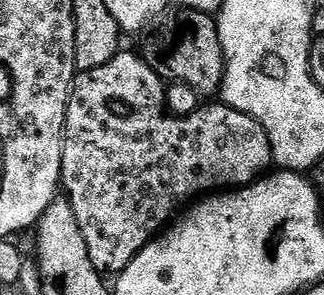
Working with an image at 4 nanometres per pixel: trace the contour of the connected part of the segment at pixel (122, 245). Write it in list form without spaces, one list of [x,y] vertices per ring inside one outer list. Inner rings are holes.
[[[119,52],[112,60],[108,60],[108,64],[100,64],[100,68],[83,70],[75,77],[74,84],[70,87],[70,103],[66,109],[66,131],[62,137],[62,180],[60,186],[65,197],[69,198],[72,204],[72,212],[76,212],[76,224],[80,224],[80,232],[84,232],[84,243],[87,244],[88,256],[91,257],[92,264],[101,275],[117,276],[121,274],[122,269],[149,244],[150,239],[155,237],[183,207],[193,203],[199,196],[205,195],[207,192],[225,192],[231,188],[248,186],[271,169],[270,141],[262,125],[252,116],[234,110],[231,106],[225,104],[210,105],[214,104],[199,105],[198,109],[192,111],[190,115],[171,116],[167,111],[164,80],[147,64],[141,53]]]

